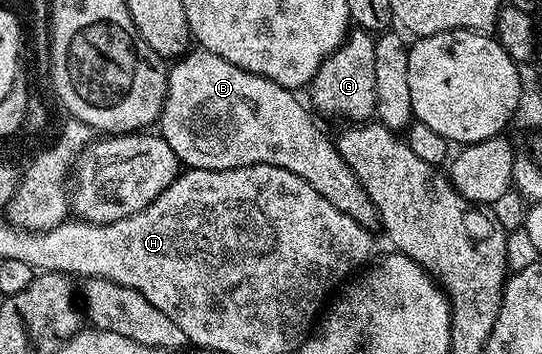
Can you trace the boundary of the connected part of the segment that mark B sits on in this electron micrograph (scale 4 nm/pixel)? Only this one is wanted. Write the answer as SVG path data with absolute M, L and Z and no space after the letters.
M192 49L168 67L168 92L158 120L158 134L164 138L166 145L170 145L170 149L174 149L185 168L225 171L265 163L290 169L290 173L302 177L310 189L318 189L330 205L342 209L342 213L354 217L354 221L364 227L375 228L380 218L374 201L370 201L366 189L362 189L362 181L358 181L354 169L346 165L330 135L328 139L327 133L312 120L313 112L300 104L300 97L297 92L288 91L266 77L238 69L238 65L230 65L230 61L214 53Z

